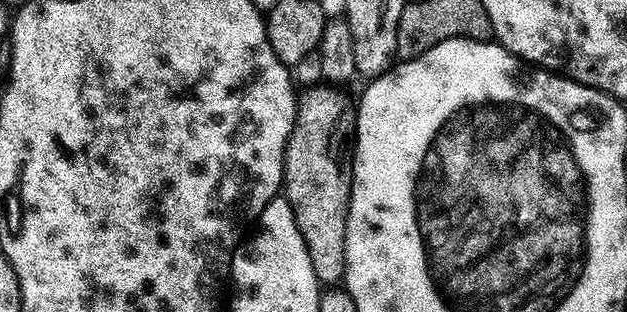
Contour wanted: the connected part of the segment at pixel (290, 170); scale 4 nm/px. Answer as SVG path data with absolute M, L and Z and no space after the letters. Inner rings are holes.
M317 85L307 88L299 96L294 129L290 133L284 150L282 195L287 199L290 209L294 209L294 221L306 241L306 249L310 253L310 265L314 265L316 279L322 285L336 285L344 278L344 262L346 261L344 238L346 237L348 206L352 196L352 168L349 152L344 152L344 142L347 139L349 142L350 132L354 127L354 111L351 106L348 108L347 101L334 91L337 90Z

